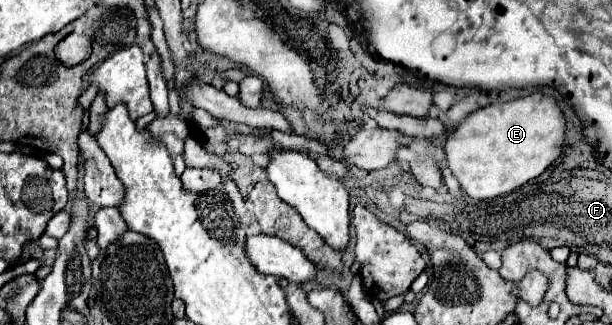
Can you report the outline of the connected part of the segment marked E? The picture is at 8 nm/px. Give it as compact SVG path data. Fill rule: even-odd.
M541 91L509 103L491 103L471 113L445 141L449 169L461 189L477 199L507 195L547 171L563 153L565 115L555 97Z

